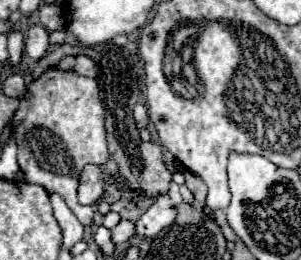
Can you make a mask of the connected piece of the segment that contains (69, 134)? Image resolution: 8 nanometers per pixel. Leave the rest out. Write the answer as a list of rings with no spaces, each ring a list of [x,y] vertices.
[[[47,69],[29,89],[33,93],[29,113],[17,129],[17,159],[23,181],[59,193],[79,221],[93,221],[93,207],[83,207],[77,201],[77,181],[85,165],[105,165],[109,161],[99,85],[75,71]]]

